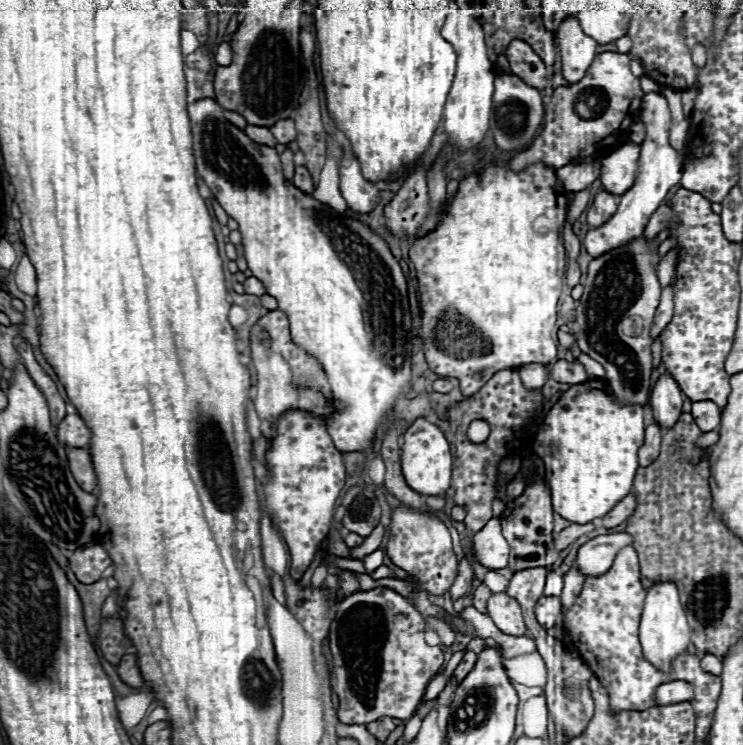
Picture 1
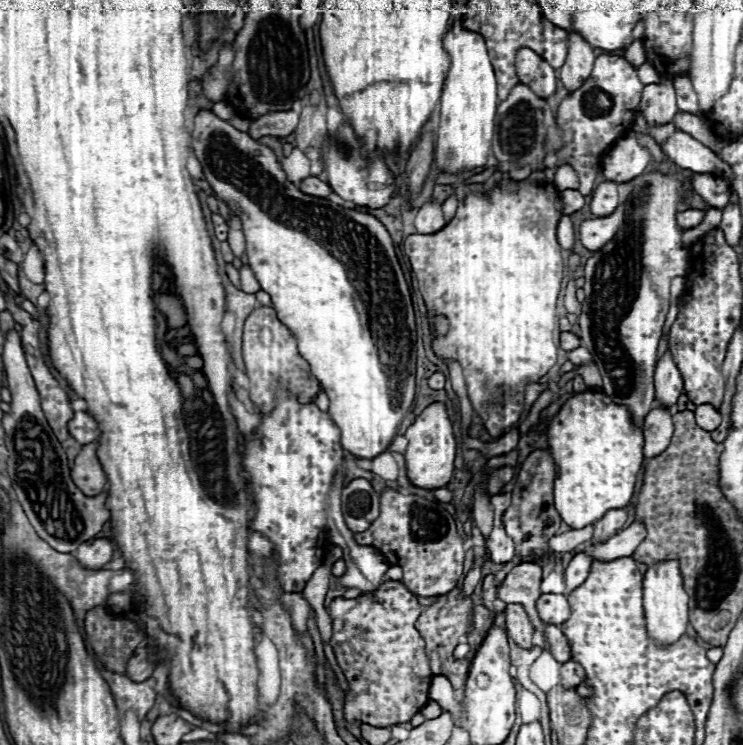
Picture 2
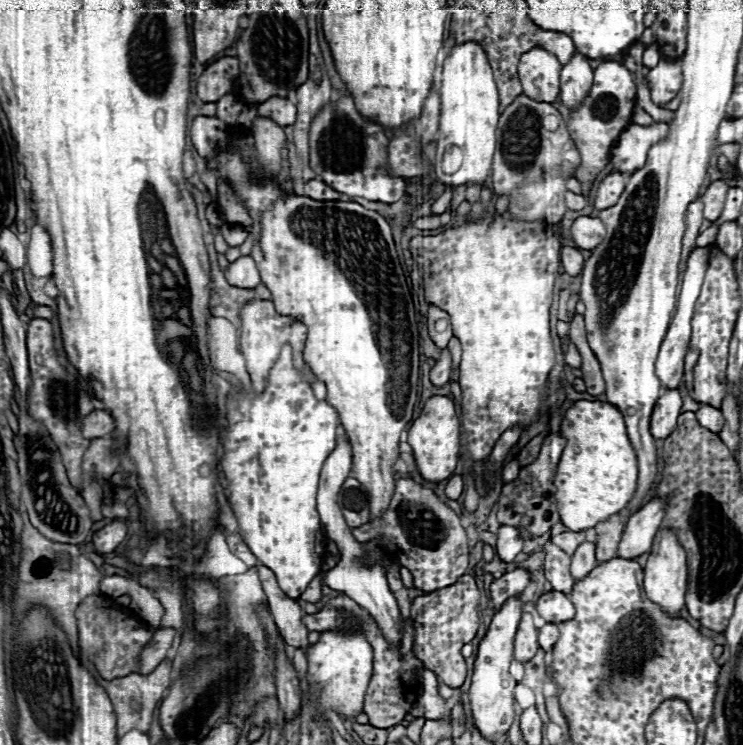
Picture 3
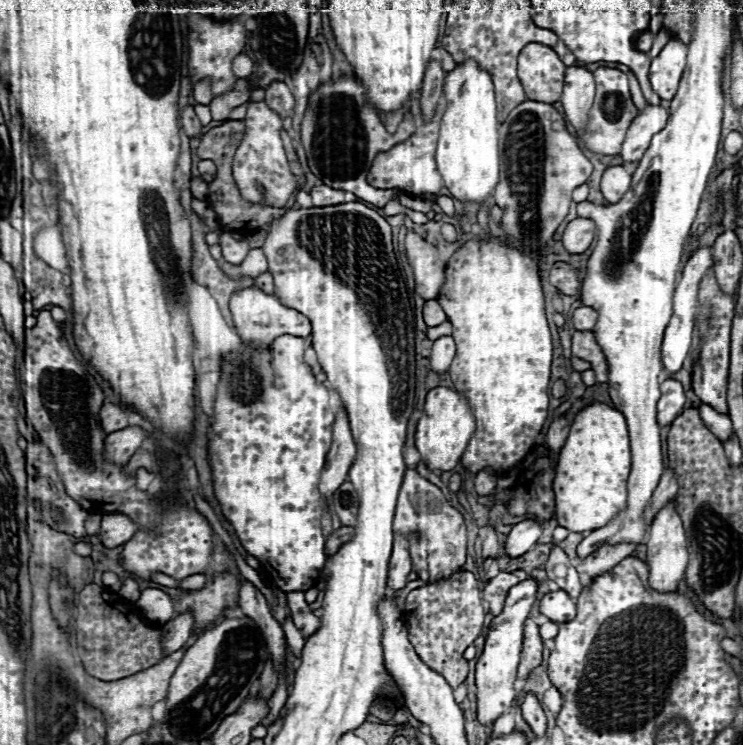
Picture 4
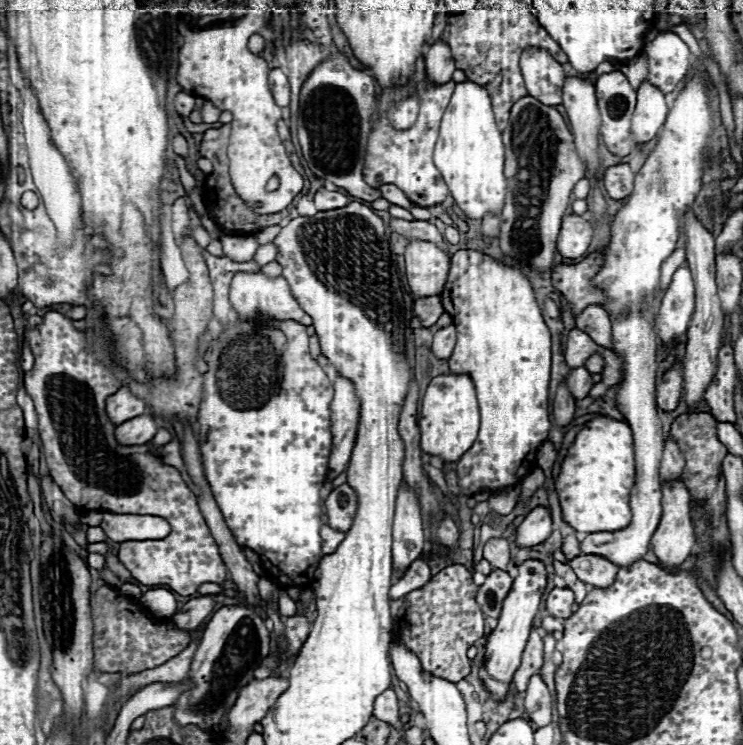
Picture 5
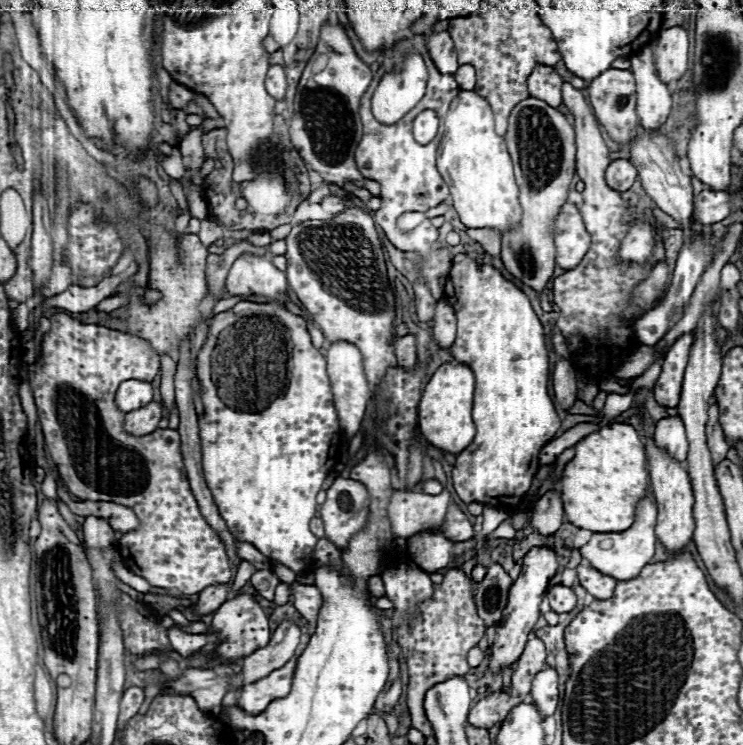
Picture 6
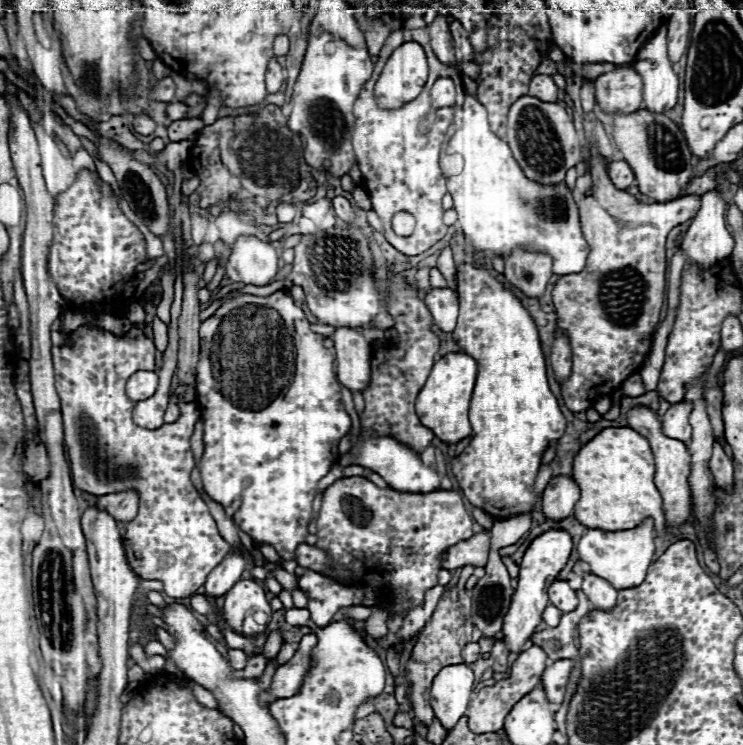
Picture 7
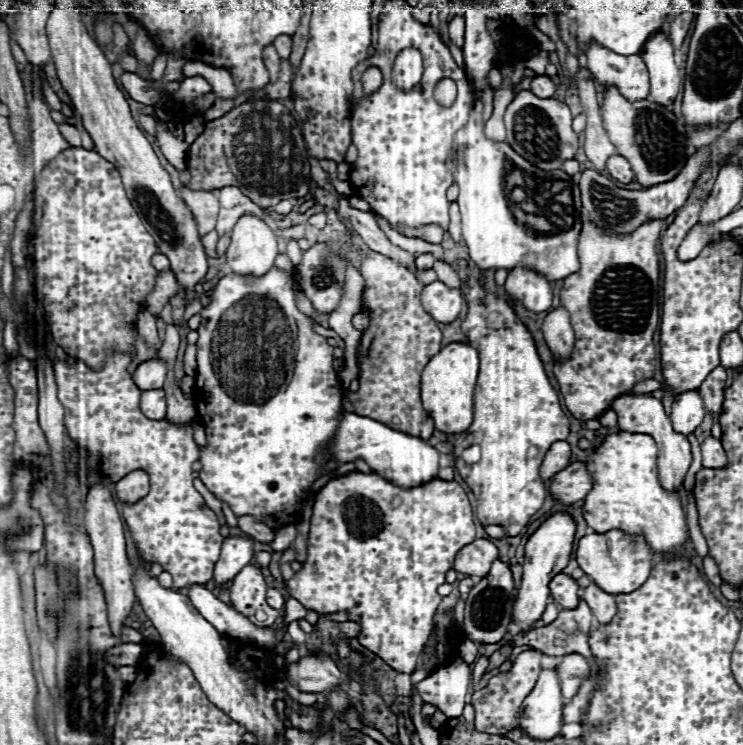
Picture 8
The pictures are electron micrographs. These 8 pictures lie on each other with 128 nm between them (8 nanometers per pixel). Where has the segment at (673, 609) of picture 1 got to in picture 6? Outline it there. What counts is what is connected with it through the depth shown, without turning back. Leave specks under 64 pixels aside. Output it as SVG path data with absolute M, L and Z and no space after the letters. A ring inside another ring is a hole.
M648 438L648 456L650 456L650 482L652 490L656 494L658 502L658 526L656 526L656 536L662 542L662 546L668 552L682 552L690 542L694 534L694 518L692 518L692 506L694 506L694 496L690 488L690 478L686 470L682 468L680 462L676 462L672 456L662 452L652 438Z

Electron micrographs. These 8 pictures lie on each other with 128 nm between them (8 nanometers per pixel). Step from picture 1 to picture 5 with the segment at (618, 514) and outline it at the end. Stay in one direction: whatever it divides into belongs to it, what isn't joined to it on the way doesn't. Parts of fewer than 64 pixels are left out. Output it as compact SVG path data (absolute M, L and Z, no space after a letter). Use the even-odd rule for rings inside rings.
M592 554L586 556L578 556L576 562L568 562L572 566L572 570L576 572L576 576L586 582L592 584L596 588L608 588L618 572L618 566L614 566L610 560L606 558L598 558Z

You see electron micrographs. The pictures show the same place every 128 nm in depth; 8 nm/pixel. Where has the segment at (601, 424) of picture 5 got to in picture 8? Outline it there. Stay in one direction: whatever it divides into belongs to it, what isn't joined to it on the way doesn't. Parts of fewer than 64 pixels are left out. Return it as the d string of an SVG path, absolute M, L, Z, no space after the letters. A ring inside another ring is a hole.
M624 430L608 434L586 460L588 474L592 476L592 490L584 500L582 516L586 524L600 534L612 528L628 534L642 534L652 550L674 554L682 550L688 540L688 530L680 496L666 492L658 482L656 452L656 442L648 434L632 434Z

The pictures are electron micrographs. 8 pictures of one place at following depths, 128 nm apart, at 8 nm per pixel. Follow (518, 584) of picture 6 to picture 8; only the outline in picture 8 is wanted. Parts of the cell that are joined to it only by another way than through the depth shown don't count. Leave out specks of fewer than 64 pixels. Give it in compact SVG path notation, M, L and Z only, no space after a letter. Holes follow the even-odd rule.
M552 514L528 538L526 556L524 556L526 560L524 560L524 566L522 566L524 568L522 584L520 584L520 590L518 590L518 596L516 596L516 602L514 602L514 614L512 614L512 620L520 626L520 634L530 630L540 620L540 616L544 614L544 610L548 606L548 598L550 598L548 584L568 564L570 554L572 554L574 532L576 532L576 524L574 524L574 520L568 514Z

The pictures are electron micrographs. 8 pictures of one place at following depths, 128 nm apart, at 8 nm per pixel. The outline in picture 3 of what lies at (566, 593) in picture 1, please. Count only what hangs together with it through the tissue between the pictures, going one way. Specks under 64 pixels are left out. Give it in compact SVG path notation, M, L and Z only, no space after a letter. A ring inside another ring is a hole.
M584 542L578 546L578 550L572 556L570 576L578 582L586 578L592 568L594 568L594 542Z

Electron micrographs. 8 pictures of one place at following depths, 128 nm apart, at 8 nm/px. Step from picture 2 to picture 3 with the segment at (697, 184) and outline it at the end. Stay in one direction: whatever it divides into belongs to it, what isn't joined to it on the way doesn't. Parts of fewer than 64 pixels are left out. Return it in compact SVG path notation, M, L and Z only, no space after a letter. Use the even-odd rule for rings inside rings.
M702 186L700 198L696 202L692 202L686 210L686 234L682 240L682 256L684 258L688 258L688 254L696 248L694 240L700 234L700 224L704 222L704 218L702 218L702 194L704 194L704 190L706 190L706 186Z

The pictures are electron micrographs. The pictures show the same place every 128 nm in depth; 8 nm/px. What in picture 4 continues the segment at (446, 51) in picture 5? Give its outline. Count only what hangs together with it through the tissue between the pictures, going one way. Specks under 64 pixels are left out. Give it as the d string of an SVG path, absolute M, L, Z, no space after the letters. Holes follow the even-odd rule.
M430 62L424 82L422 82L422 94L420 94L420 106L422 106L422 114L426 118L426 122L434 116L434 112L438 110L440 98L442 98L442 88L444 88L444 78L446 72L442 70L442 66L438 62Z

